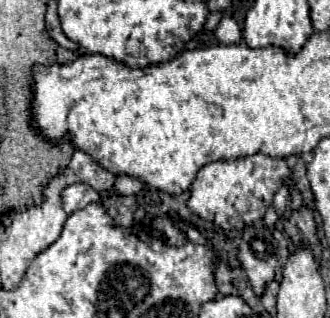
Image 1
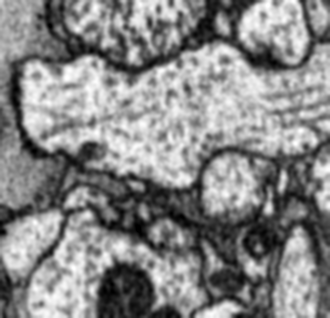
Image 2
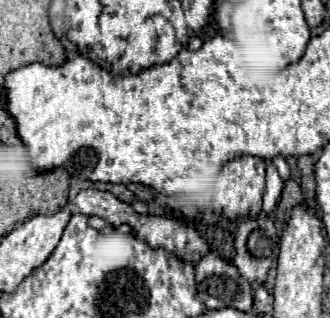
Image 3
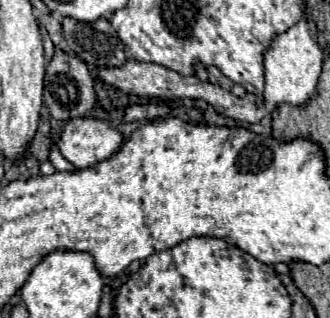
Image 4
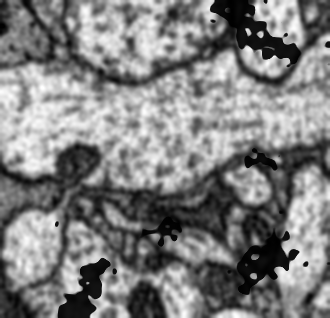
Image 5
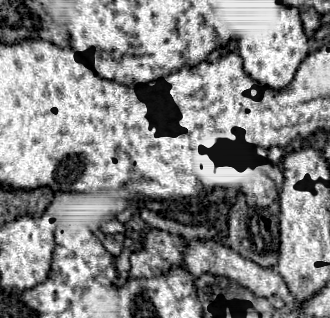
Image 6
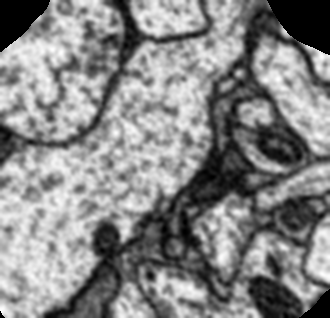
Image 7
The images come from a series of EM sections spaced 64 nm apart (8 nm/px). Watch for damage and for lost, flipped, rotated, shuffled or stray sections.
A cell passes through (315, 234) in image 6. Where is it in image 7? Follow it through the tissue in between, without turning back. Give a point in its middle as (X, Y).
(281, 69)

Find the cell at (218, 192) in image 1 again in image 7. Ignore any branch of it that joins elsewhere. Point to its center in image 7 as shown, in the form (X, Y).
(256, 114)

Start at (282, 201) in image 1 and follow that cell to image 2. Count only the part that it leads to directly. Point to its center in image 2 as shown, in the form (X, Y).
(282, 182)

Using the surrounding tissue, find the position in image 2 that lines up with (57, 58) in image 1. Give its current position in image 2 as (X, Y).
(58, 57)

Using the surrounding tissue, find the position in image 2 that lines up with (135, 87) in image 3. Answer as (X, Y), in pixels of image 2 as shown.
(143, 84)

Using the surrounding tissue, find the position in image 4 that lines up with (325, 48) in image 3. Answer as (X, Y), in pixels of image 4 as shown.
(5, 285)

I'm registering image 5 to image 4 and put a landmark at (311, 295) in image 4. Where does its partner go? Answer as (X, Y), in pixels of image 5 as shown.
(42, 30)

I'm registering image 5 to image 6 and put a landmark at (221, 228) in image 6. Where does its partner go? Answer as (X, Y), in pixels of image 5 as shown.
(213, 221)

